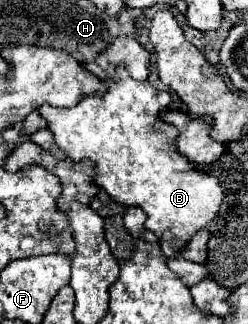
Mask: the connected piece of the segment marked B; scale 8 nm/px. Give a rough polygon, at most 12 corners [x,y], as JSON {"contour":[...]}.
{"contour":[[116,66],[74,108],[40,106],[96,186],[140,206],[164,256],[218,214],[214,176],[160,124],[170,92]]}

